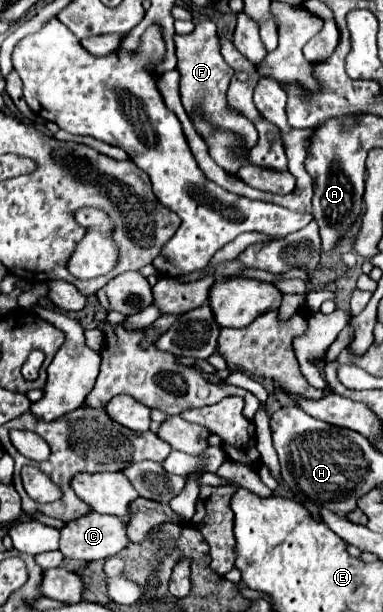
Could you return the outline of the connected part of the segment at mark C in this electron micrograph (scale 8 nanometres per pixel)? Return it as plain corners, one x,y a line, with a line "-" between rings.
89,511
87,515
67,521
63,529
59,529
59,551
69,557
69,559
79,559
79,561
93,561
93,559
105,559
109,555
119,553
123,547
129,545
127,533
125,533
125,523
121,517
115,515
99,515
95,511

